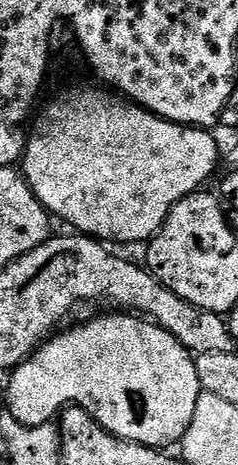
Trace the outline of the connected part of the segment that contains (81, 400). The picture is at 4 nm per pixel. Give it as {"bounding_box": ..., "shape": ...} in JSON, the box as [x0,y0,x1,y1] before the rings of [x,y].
{"bounding_box":[31,312,203,448],"shape":[[[131,312],[107,313],[111,314],[103,314],[84,326],[64,329],[39,347],[38,357],[47,358],[47,363],[40,368],[40,375],[31,378],[31,386],[36,390],[32,408],[58,415],[68,404],[80,406],[94,416],[101,428],[118,438],[156,448],[171,448],[167,446],[182,443],[203,390],[191,351],[186,350],[168,330],[156,326],[146,317]]]}

